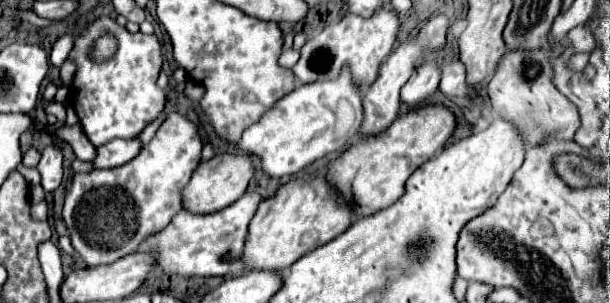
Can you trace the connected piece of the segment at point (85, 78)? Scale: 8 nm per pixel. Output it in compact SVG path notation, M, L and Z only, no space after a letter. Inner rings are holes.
M101 16L87 24L85 28L71 28L75 38L73 50L67 60L77 66L77 72L71 82L71 106L75 108L83 132L93 142L101 146L115 138L135 138L149 122L153 122L165 106L165 90L157 86L157 78L163 66L161 44L157 36L145 36L141 32L131 34L125 26L119 26L115 18ZM101 32L113 32L119 40L117 54L105 64L93 64L85 54L93 46L95 38Z

